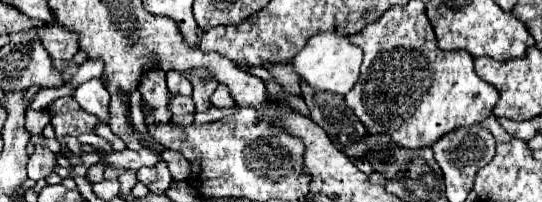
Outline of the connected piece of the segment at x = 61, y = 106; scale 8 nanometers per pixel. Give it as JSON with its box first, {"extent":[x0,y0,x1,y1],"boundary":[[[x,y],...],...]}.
{"extent":[47,96,99,158],"boundary":[[[71,96],[57,98],[47,106],[47,112],[51,112],[51,126],[55,130],[55,138],[61,144],[61,158],[73,156],[73,152],[67,148],[65,140],[67,136],[79,136],[83,132],[93,132],[99,124],[99,118],[85,112]]]}

